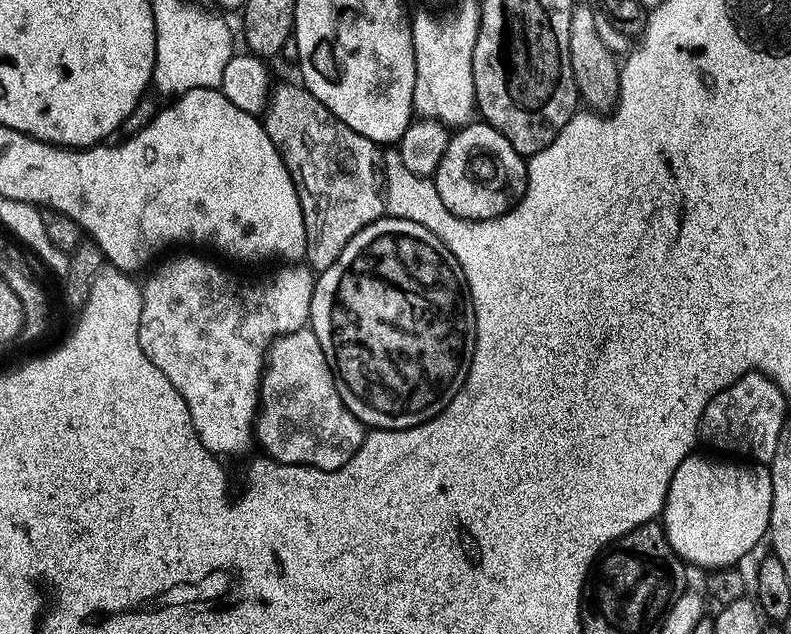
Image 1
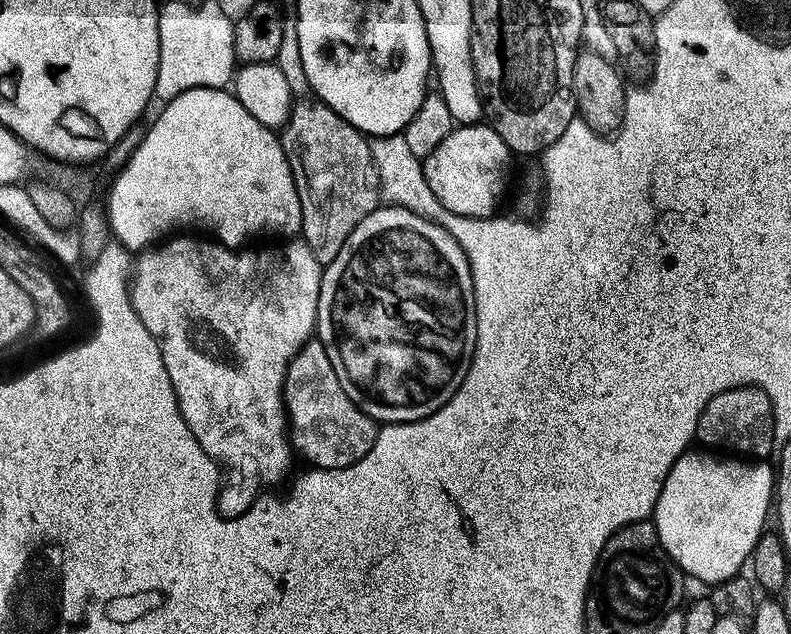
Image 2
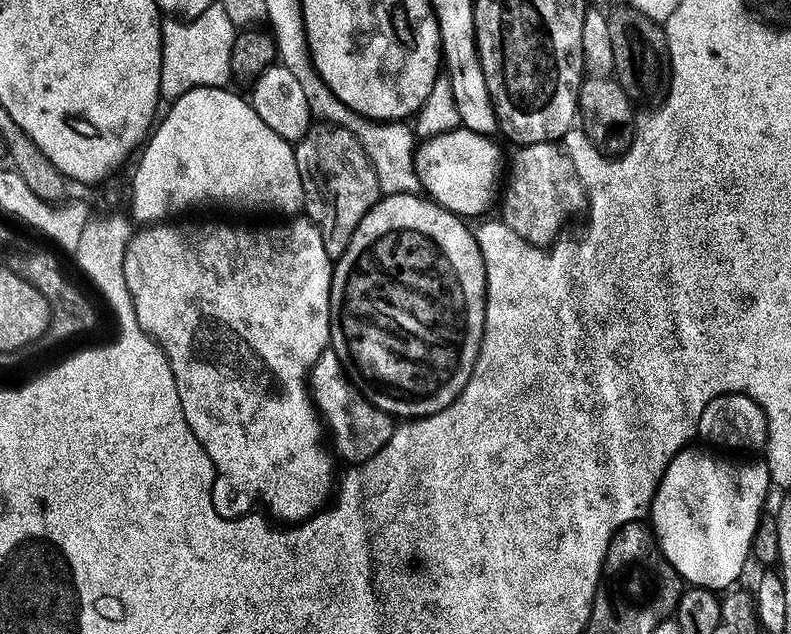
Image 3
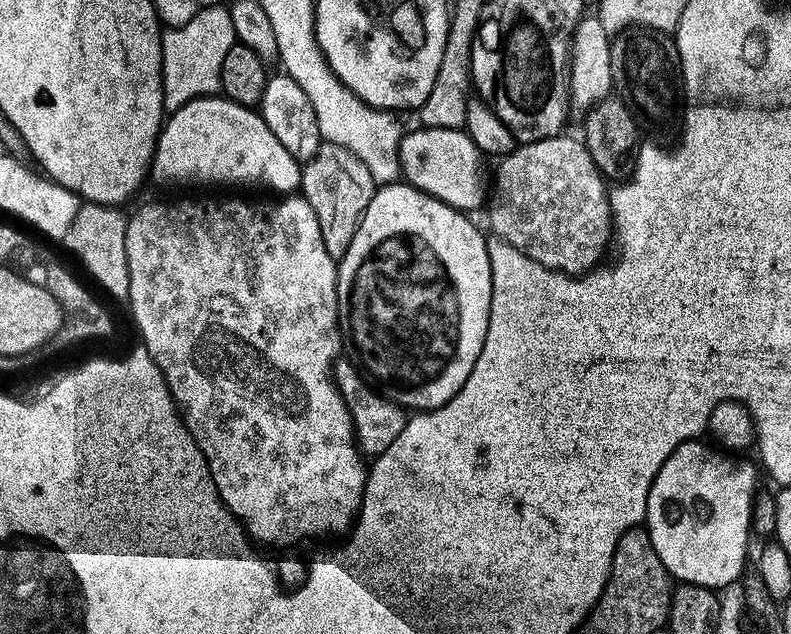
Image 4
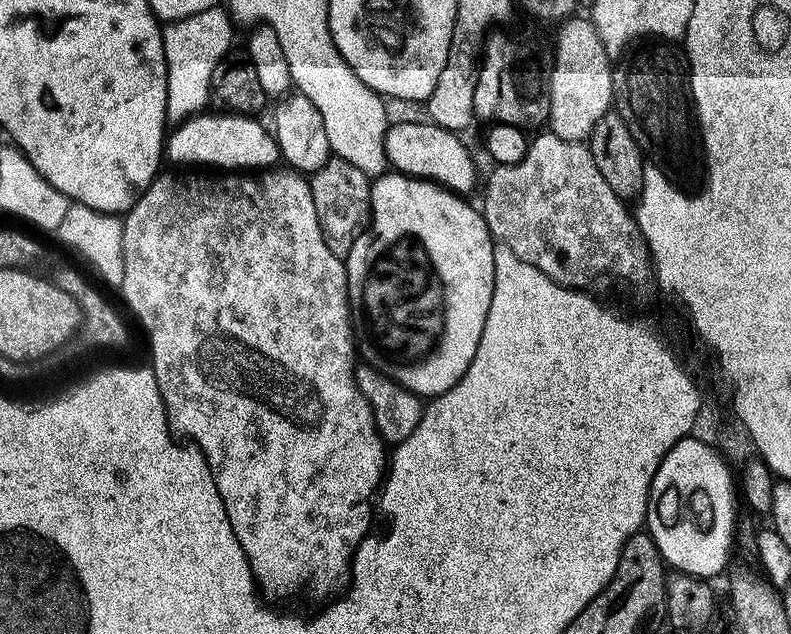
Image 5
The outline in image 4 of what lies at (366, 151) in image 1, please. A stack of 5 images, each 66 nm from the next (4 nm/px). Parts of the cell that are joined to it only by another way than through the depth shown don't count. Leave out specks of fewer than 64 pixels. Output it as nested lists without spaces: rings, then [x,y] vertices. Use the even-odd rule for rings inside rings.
[[[321,143],[316,156],[303,165],[299,191],[306,202],[310,202],[310,210],[314,210],[318,218],[322,242],[326,242],[326,254],[330,254],[333,260],[339,262],[346,254],[377,187],[374,178],[370,178],[370,170],[362,166],[362,158],[341,144]]]

